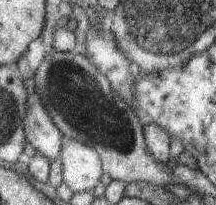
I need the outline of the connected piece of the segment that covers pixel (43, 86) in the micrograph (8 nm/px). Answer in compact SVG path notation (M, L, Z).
M51 32L42 33L45 53L34 76L36 94L43 102L50 120L66 137L92 147L101 158L102 170L113 181L125 184L146 181L153 185L172 183L173 170L149 153L144 138L144 126L132 106L114 92L108 79L85 54L57 51L51 46Z

